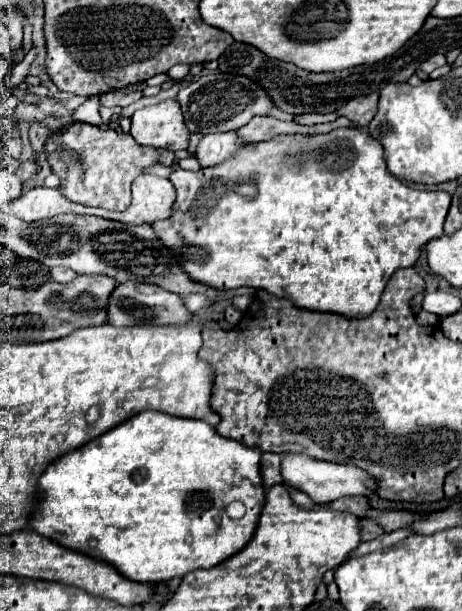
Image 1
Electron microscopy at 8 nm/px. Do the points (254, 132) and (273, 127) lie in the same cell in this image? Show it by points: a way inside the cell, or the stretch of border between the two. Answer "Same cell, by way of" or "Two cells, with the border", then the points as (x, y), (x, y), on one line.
Same cell, by way of (263, 129)

